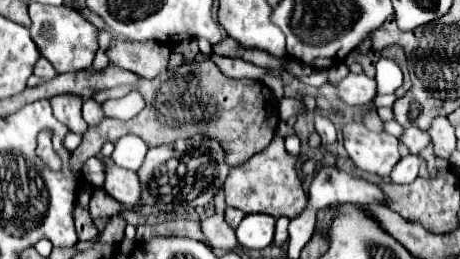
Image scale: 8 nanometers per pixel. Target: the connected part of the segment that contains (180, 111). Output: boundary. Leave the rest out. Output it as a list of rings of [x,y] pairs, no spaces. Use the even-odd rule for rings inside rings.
[[[200,60],[190,66],[168,70],[152,80],[138,80],[136,88],[146,100],[146,108],[132,120],[104,118],[98,126],[90,128],[84,134],[82,144],[72,152],[72,170],[80,174],[82,164],[100,152],[102,144],[116,144],[118,138],[126,134],[136,134],[146,140],[148,146],[160,146],[174,142],[178,138],[192,138],[196,134],[218,138],[226,150],[226,160],[230,166],[240,166],[250,160],[254,154],[264,150],[274,138],[278,126],[278,100],[274,94],[260,82],[254,80],[234,80],[222,74],[214,60]],[[164,100],[172,100],[172,118],[162,118],[166,110]]]

